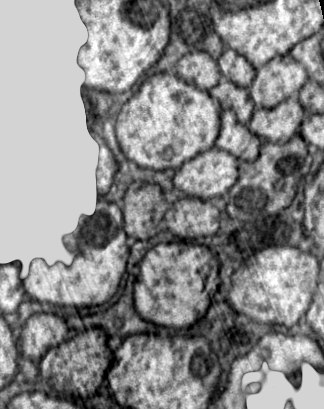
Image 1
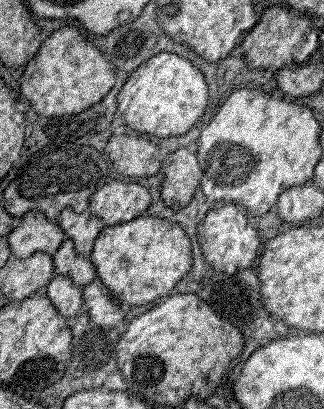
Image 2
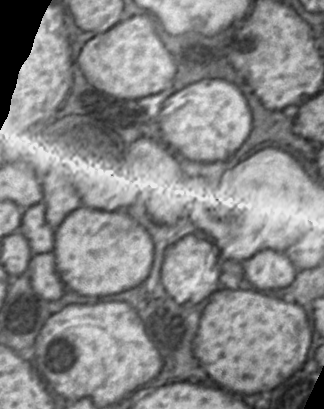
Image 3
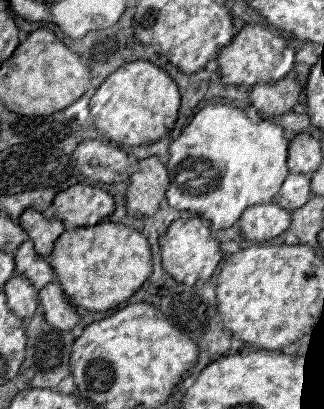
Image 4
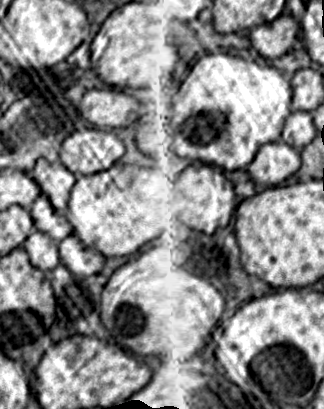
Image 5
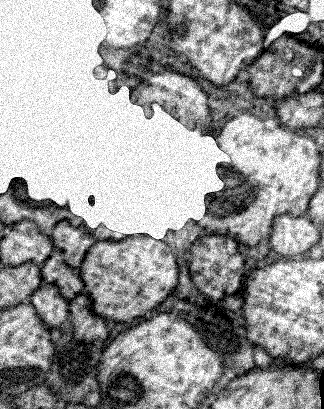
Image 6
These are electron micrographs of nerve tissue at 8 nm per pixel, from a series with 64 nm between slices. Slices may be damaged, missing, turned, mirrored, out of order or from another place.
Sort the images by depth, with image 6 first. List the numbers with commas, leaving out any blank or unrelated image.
6, 2, 4, 3, 5, 1

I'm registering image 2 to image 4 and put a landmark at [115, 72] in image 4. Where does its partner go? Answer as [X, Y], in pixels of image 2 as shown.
[140, 66]

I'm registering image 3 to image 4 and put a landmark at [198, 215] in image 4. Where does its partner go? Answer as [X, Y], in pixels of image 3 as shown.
[211, 240]

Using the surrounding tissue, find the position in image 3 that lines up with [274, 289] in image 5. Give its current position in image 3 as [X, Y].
[209, 382]

